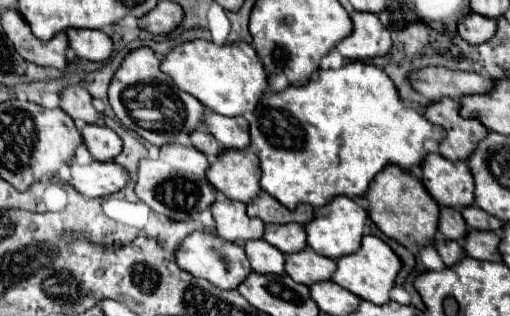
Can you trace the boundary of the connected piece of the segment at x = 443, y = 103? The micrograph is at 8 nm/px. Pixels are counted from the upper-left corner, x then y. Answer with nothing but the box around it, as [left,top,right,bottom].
[422,98,488,162]

